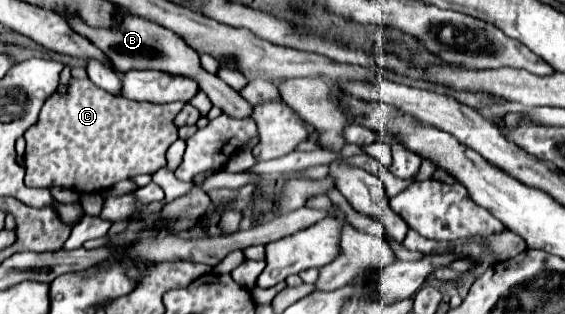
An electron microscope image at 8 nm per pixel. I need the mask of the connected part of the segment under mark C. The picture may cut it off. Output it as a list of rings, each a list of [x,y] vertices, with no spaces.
[[[71,77],[67,91],[55,91],[43,105],[39,121],[25,133],[25,185],[67,187],[79,193],[109,189],[117,181],[165,167],[165,151],[177,141],[175,117],[185,103],[137,103],[115,97],[89,79]]]

